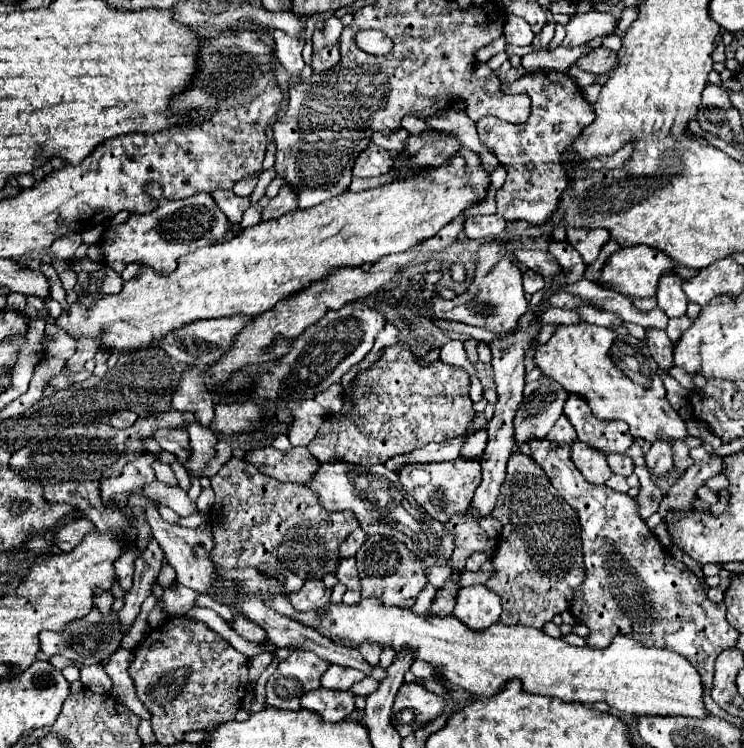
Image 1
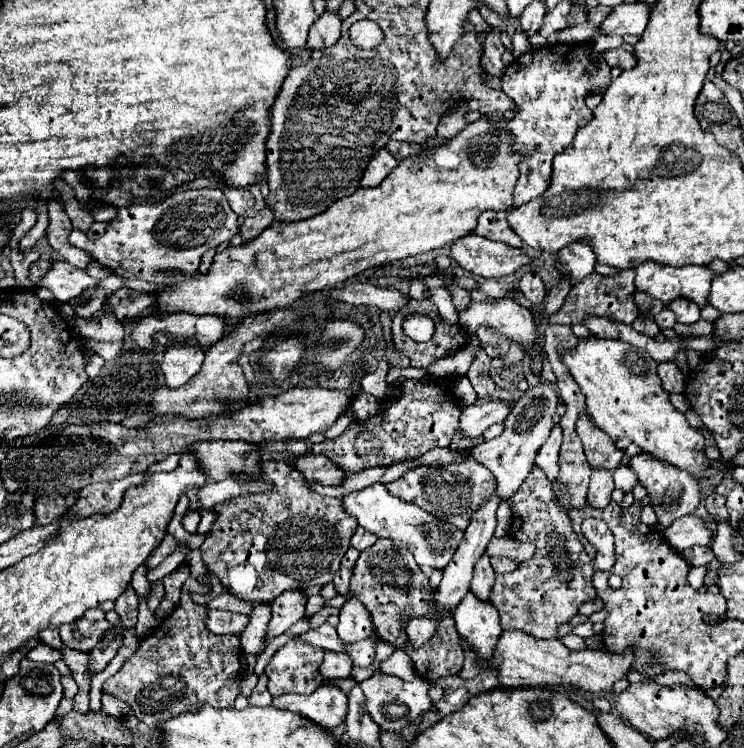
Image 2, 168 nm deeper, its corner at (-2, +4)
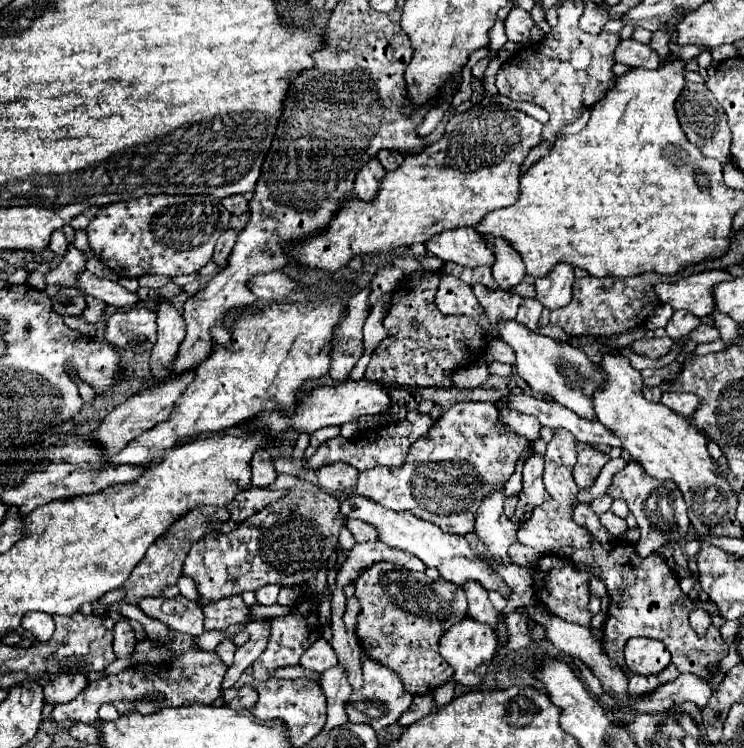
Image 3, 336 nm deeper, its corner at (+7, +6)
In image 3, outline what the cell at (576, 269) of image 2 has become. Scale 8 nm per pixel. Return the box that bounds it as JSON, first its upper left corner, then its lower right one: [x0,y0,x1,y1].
[535,264,575,310]

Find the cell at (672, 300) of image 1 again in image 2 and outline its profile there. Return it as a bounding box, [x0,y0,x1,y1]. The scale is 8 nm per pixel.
[666,298,700,324]

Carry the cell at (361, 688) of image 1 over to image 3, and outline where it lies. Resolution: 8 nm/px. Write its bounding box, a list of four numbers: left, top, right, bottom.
[275,666,319,680]

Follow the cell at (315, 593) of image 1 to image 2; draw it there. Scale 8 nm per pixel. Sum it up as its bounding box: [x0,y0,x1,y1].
[268,588,308,638]

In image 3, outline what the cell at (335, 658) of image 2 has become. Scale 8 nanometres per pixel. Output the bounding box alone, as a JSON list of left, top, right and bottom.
[299,638,337,672]

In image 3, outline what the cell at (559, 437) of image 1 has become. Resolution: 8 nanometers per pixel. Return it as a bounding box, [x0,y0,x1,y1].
[511,454,551,526]

